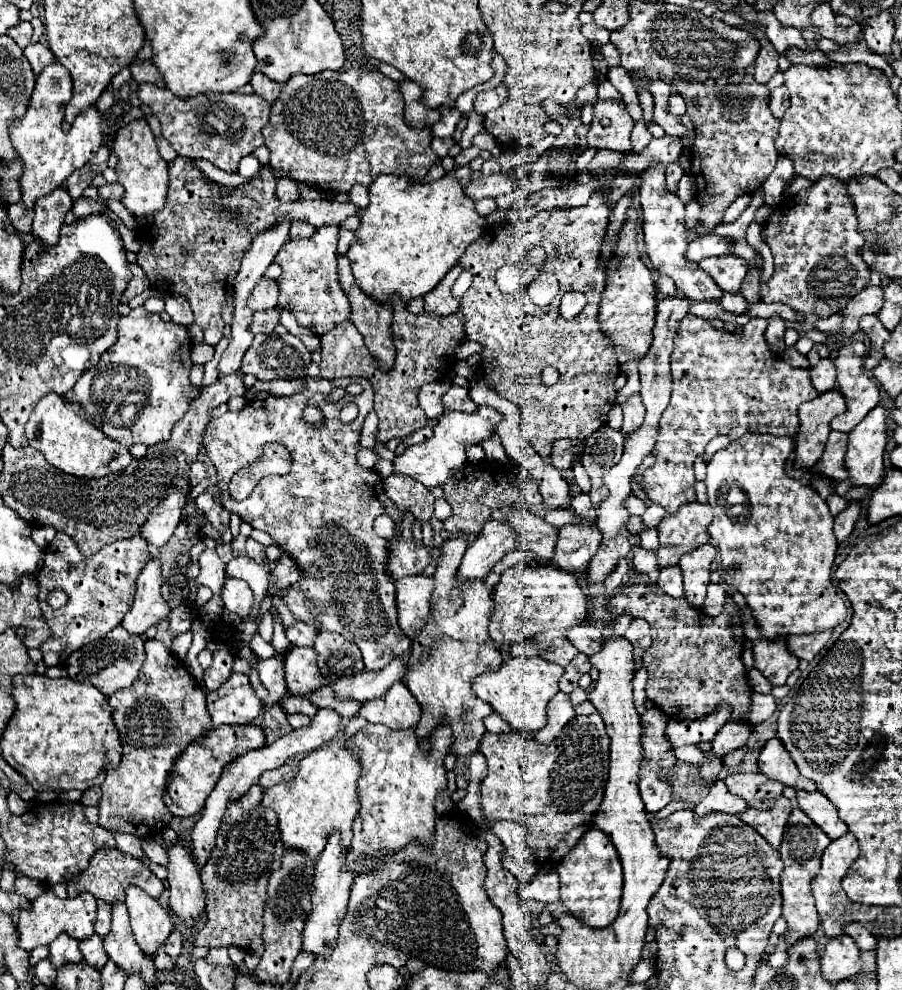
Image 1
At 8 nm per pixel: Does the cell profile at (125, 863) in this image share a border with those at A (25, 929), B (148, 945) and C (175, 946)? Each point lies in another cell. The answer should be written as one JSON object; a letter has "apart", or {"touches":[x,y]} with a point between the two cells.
{"A":{"touches":[86,892]},"B":{"touches":[140,888]},"C":"apart"}

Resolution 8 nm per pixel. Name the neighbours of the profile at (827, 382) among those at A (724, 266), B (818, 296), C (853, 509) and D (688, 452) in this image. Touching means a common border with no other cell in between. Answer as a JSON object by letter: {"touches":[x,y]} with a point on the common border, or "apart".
{"A":"apart","B":"apart","C":"apart","D":{"touches":[811,383]}}

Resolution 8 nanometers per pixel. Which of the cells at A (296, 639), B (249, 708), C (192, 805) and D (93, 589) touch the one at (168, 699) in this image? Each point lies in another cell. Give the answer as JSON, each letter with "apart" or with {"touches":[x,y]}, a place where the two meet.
{"A":"apart","B":{"touches":[208,712]},"C":{"touches":[172,771]},"D":"apart"}

